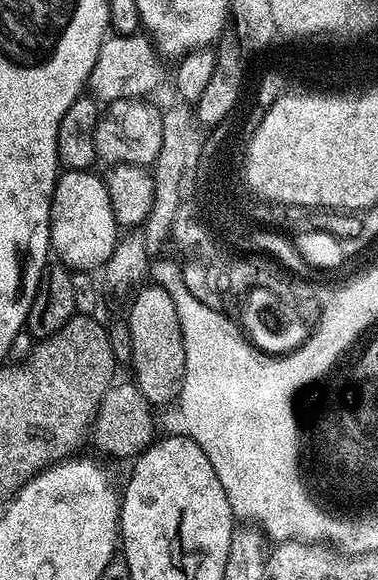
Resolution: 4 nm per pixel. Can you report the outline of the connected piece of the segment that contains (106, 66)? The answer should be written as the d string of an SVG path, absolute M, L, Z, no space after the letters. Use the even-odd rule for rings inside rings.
M143 32L104 38L89 79L90 93L103 104L122 98L146 99L163 82L163 62L159 56L161 54L156 43Z

